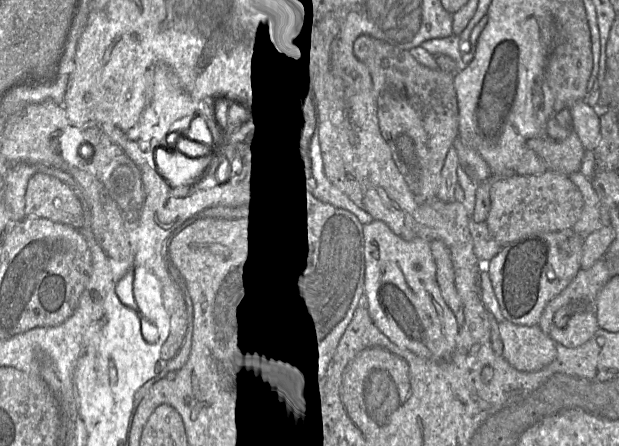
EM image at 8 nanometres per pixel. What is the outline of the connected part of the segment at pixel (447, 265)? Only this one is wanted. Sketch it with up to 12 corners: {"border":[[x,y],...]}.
{"border":[[430,241],[436,280],[443,300],[459,327],[464,307],[454,282],[447,246]]}

